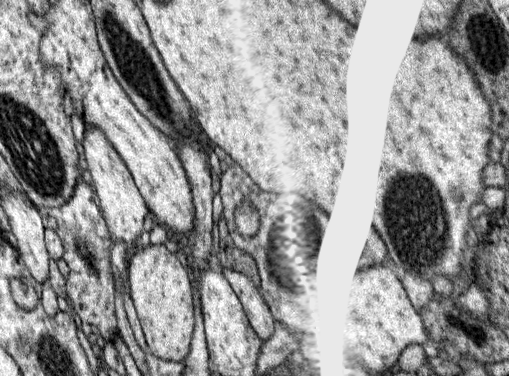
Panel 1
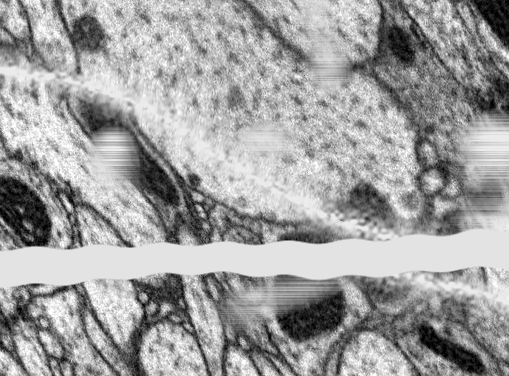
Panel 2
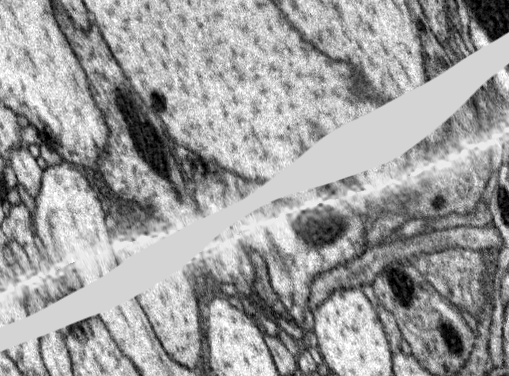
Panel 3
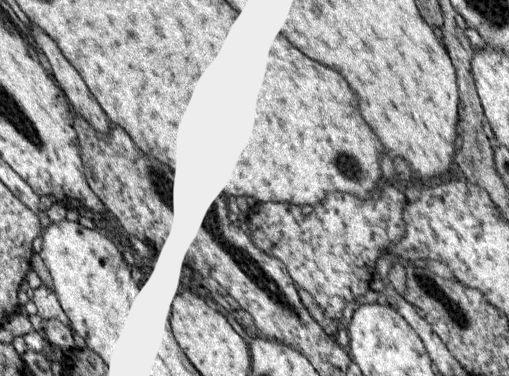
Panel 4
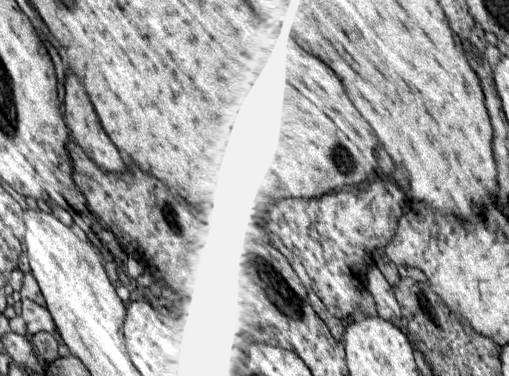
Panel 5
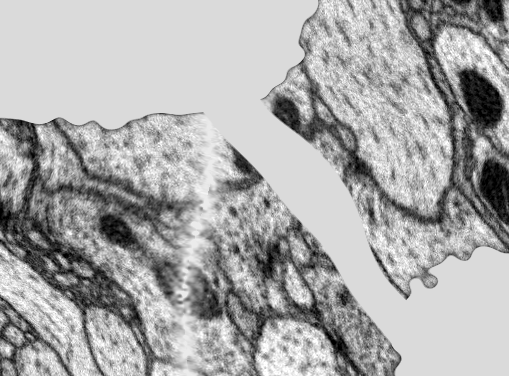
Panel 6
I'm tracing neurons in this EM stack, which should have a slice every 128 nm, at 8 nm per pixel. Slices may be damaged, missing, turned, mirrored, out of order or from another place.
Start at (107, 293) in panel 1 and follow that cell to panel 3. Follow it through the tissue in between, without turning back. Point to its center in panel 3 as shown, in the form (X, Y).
(17, 226)

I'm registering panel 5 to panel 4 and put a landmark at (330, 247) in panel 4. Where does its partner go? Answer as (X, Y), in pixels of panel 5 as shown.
(336, 254)

